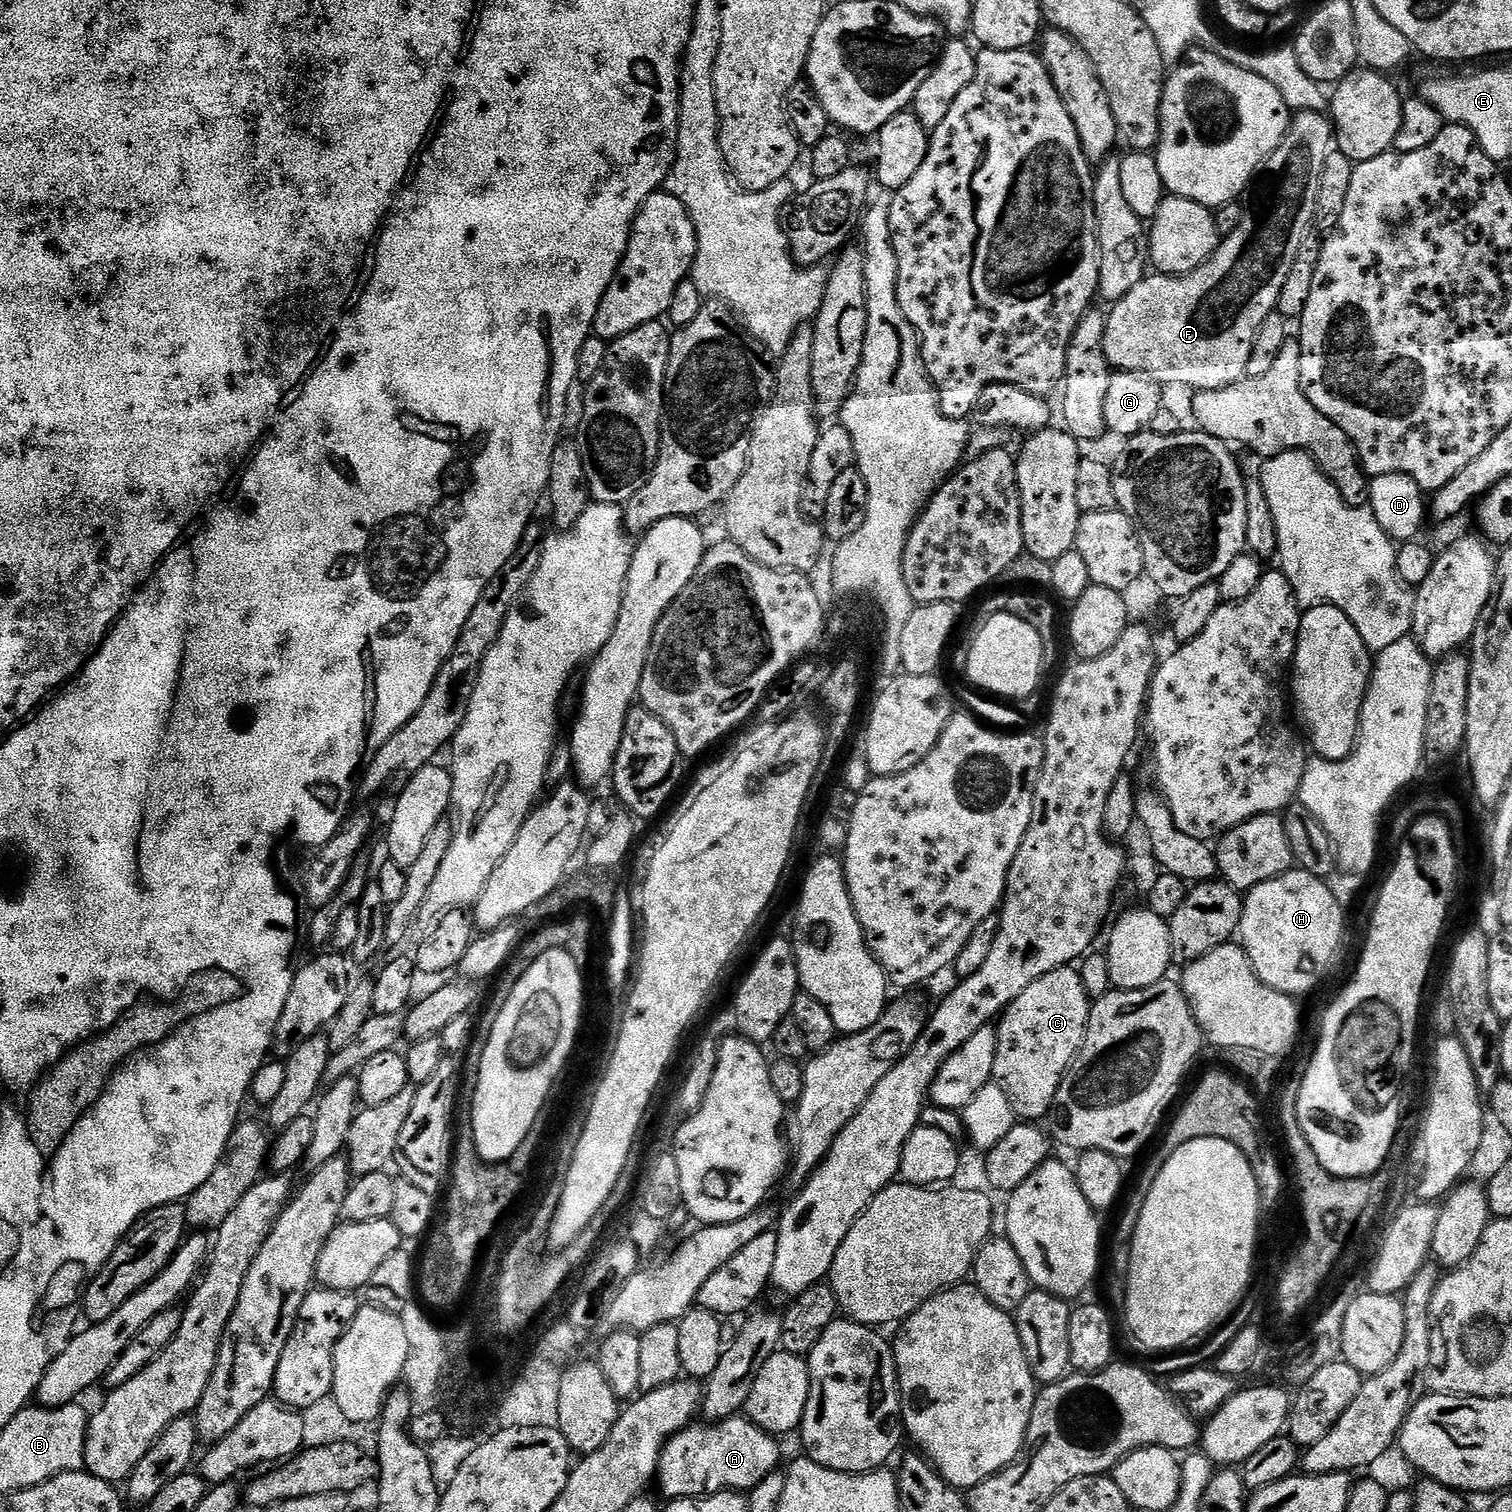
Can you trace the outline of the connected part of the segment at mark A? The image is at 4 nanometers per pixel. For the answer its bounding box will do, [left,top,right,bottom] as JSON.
[655,1414,781,1502]

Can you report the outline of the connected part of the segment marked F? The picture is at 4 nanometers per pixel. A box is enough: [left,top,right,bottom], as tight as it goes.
[1104,112,1334,390]

